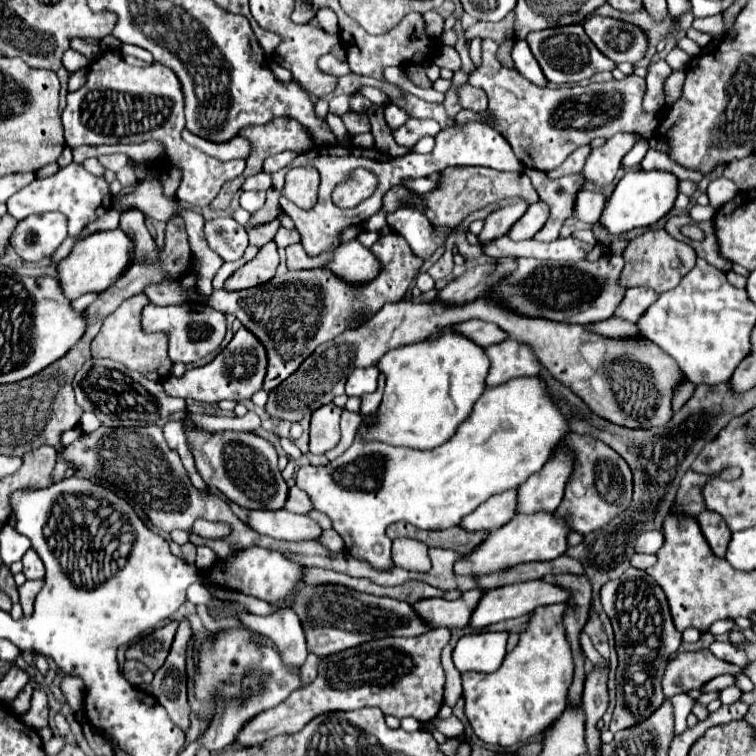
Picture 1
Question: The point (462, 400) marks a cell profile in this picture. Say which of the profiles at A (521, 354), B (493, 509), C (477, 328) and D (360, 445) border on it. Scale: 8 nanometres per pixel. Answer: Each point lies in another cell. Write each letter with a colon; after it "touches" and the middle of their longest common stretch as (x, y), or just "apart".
A: touches (489, 366)
B: apart
C: touches (468, 337)
D: touches (420, 448)

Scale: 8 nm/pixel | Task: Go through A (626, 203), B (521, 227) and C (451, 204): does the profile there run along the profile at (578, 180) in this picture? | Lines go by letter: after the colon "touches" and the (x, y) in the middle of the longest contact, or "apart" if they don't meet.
A: apart
B: touches (547, 217)
C: touches (532, 185)

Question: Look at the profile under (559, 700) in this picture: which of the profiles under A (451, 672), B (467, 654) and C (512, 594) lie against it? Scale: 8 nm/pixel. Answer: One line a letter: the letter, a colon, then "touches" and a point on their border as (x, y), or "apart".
A: touches (462, 685)
B: touches (487, 672)
C: touches (548, 604)

